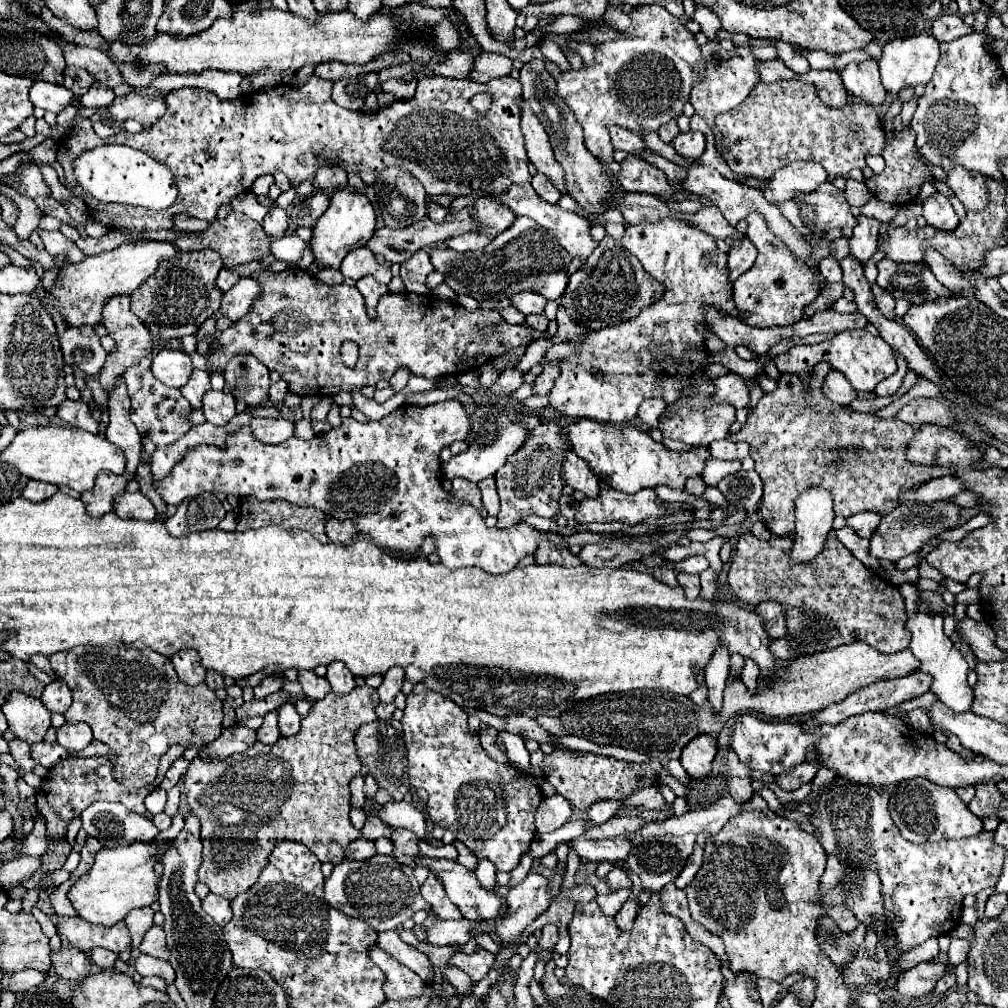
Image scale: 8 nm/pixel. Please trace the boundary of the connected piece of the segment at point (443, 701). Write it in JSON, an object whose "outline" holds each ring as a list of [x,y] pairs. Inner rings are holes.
{"outline":[[[422,683],[414,685],[412,693],[406,695],[402,729],[408,757],[408,779],[414,789],[424,789],[428,793],[426,805],[432,823],[450,829],[456,835],[456,841],[464,843],[478,859],[492,861],[498,871],[512,871],[536,835],[534,811],[542,801],[540,789],[532,785],[522,771],[488,759],[488,753],[478,743],[478,731],[468,727],[466,711],[452,699],[426,689]]]}

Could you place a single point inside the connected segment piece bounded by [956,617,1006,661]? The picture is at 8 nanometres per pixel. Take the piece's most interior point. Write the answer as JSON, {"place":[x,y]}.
{"place":[979,636]}

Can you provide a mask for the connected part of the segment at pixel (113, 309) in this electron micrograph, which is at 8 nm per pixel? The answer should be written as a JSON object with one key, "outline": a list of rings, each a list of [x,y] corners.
{"outline":[[[120,297],[120,299],[108,299],[104,313],[102,313],[102,325],[110,331],[108,335],[114,339],[114,349],[108,353],[102,371],[100,371],[100,387],[104,391],[108,391],[110,387],[114,387],[114,381],[130,367],[138,365],[142,359],[152,355],[154,343],[150,337],[150,331],[144,327],[144,323],[140,323],[140,319],[136,319],[136,315],[132,315],[130,311],[130,297]]]}

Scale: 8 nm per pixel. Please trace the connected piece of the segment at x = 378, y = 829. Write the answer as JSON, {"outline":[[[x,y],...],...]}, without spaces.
{"outline":[[[368,817],[362,831],[360,831],[360,837],[370,839],[370,841],[376,841],[380,837],[392,839],[392,829],[380,817]]]}

